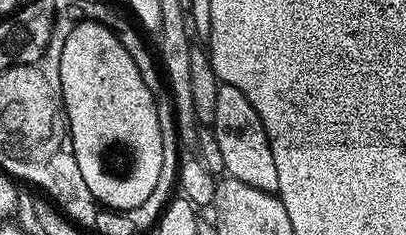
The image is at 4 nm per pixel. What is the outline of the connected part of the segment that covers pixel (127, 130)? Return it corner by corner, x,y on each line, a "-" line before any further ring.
83,21
66,37
60,66
75,127
82,181
105,208
130,212
154,193
158,173
162,173
162,129
158,125
156,96
142,81
134,57
116,43
110,31
87,27

